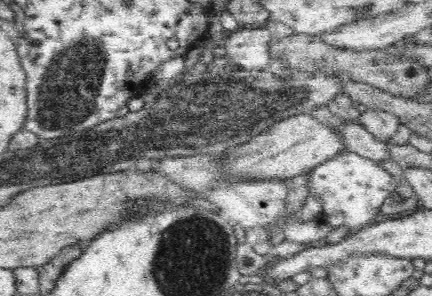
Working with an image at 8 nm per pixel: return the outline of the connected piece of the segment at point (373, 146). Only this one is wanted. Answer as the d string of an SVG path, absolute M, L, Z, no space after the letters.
M317 108L310 111L322 120L330 120L330 124L338 126L344 132L344 140L348 144L348 149L356 152L358 155L371 159L374 163L396 163L396 158L392 154L392 148L388 141L376 138L372 132L369 132L362 124L347 123L346 121L334 117L326 108Z

